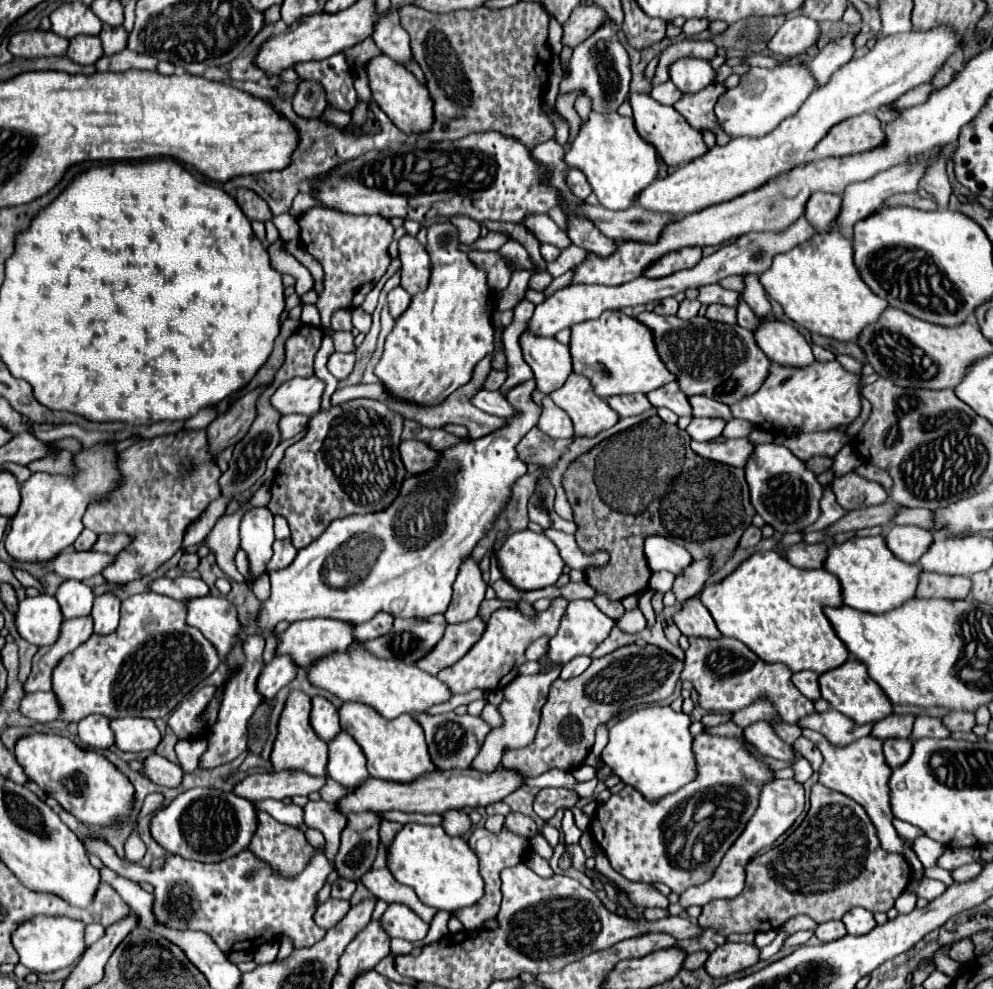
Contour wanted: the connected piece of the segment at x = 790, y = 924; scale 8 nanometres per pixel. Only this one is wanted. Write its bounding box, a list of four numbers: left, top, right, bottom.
[783,915,817,933]

